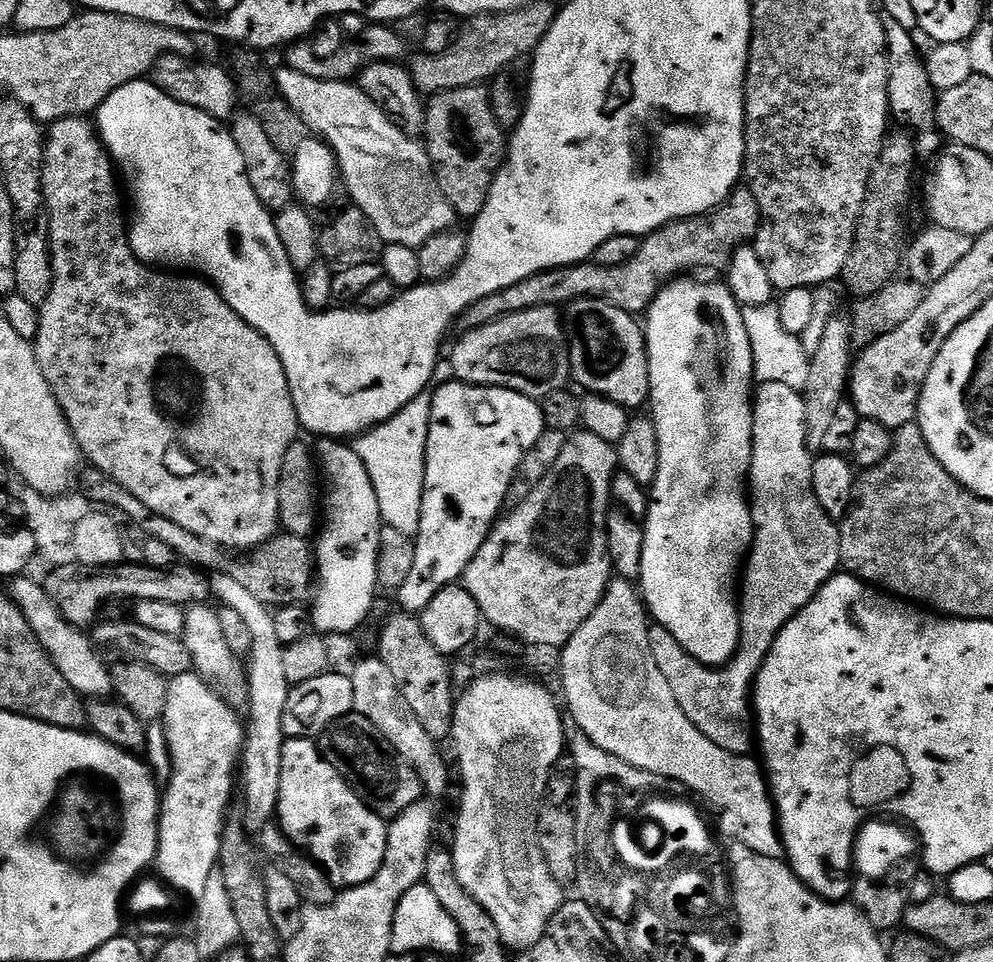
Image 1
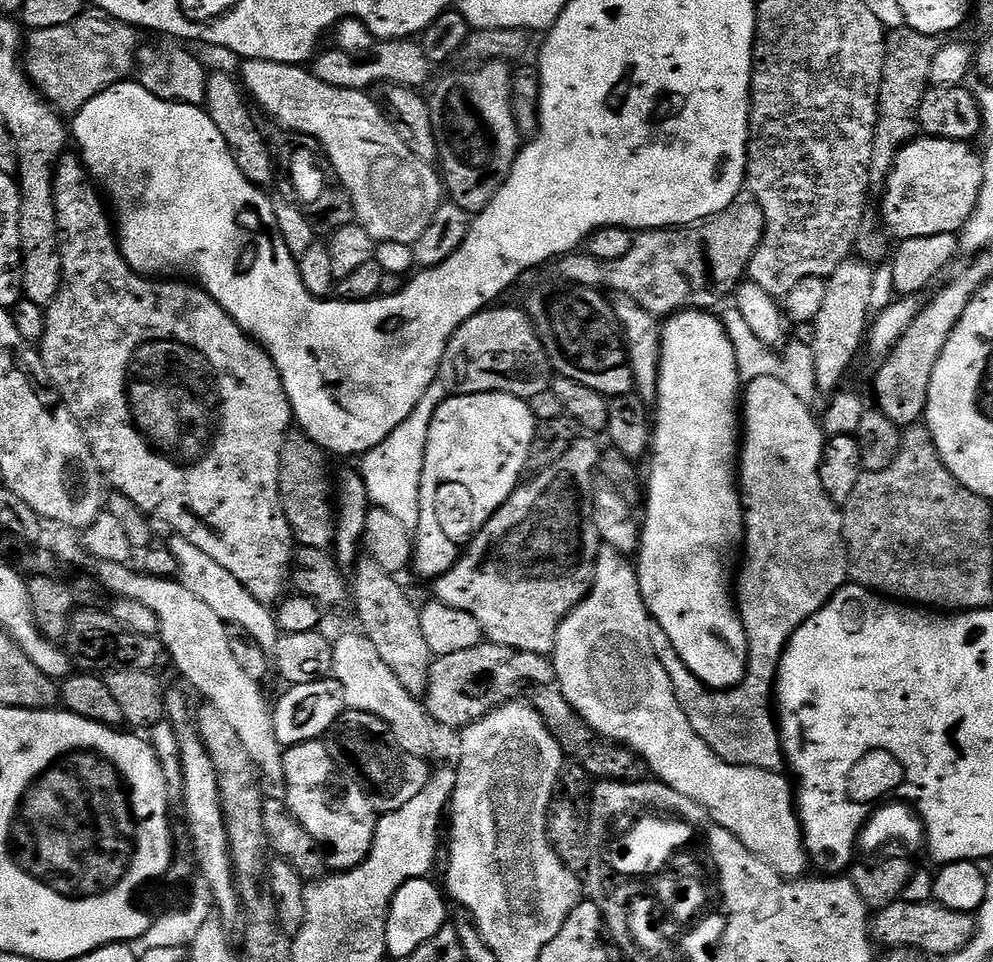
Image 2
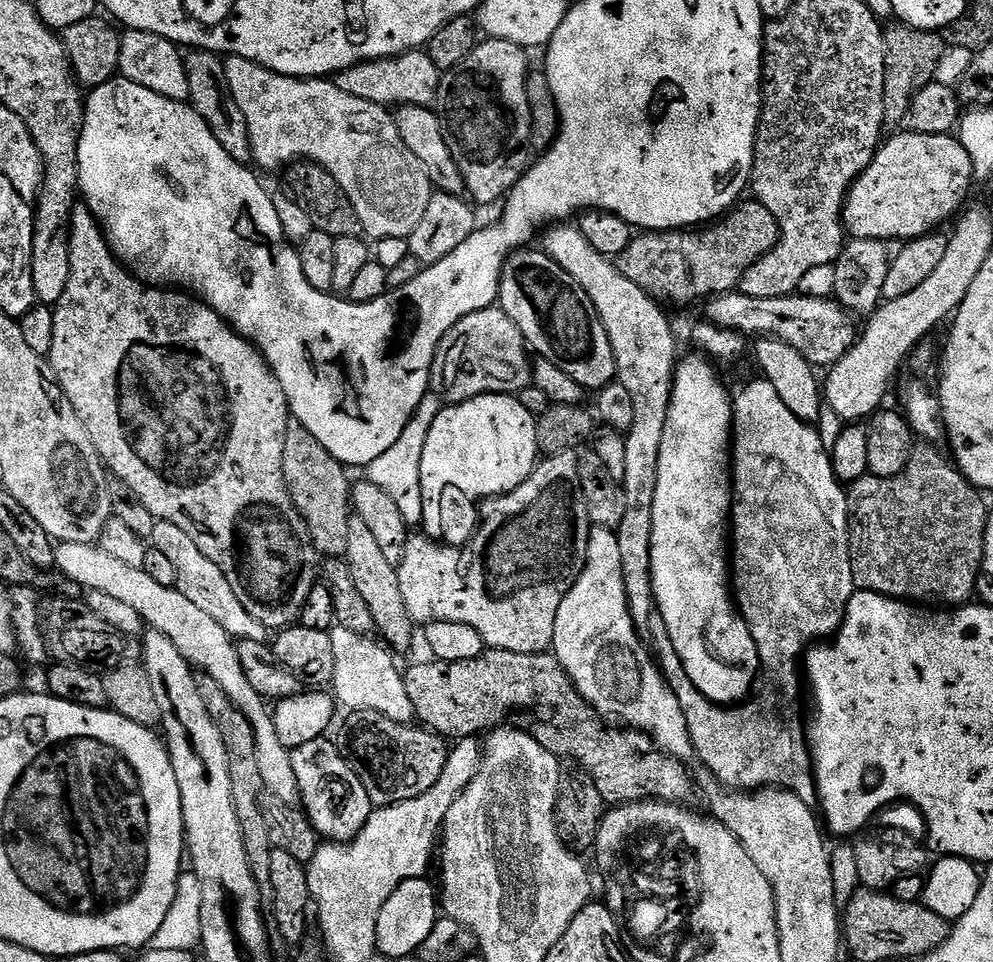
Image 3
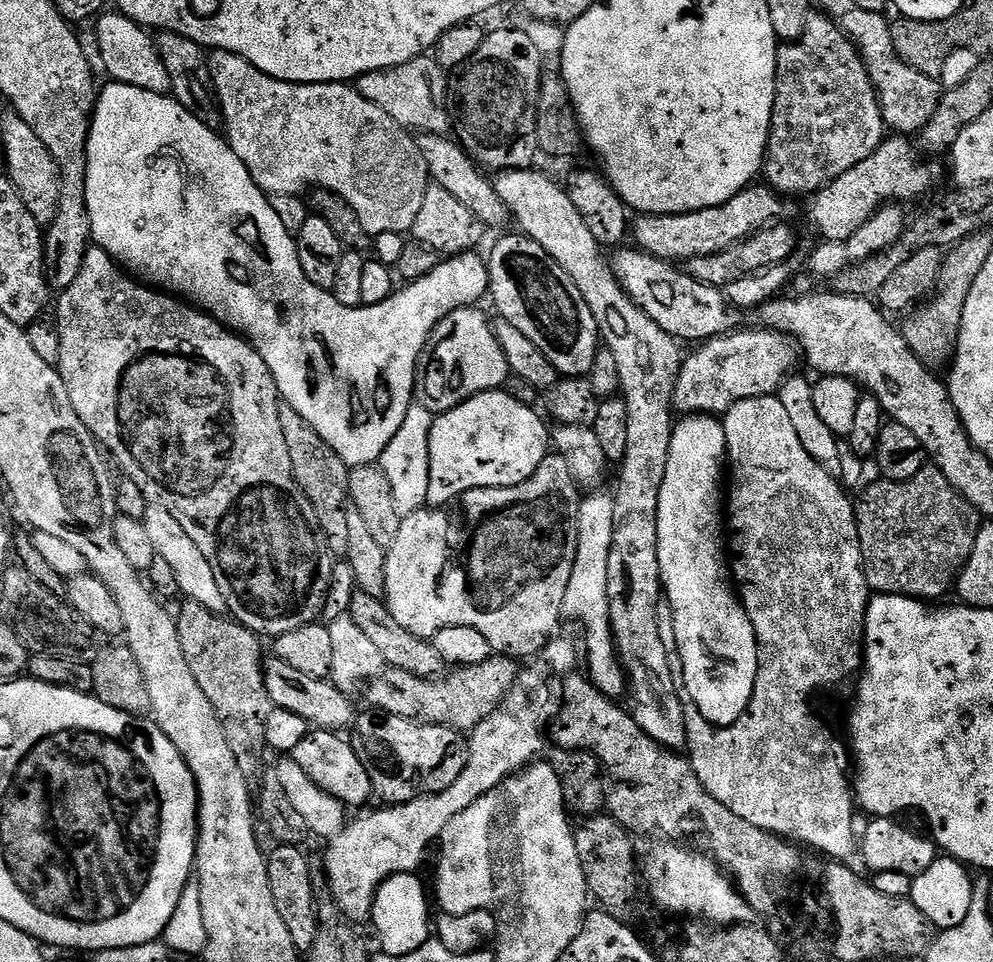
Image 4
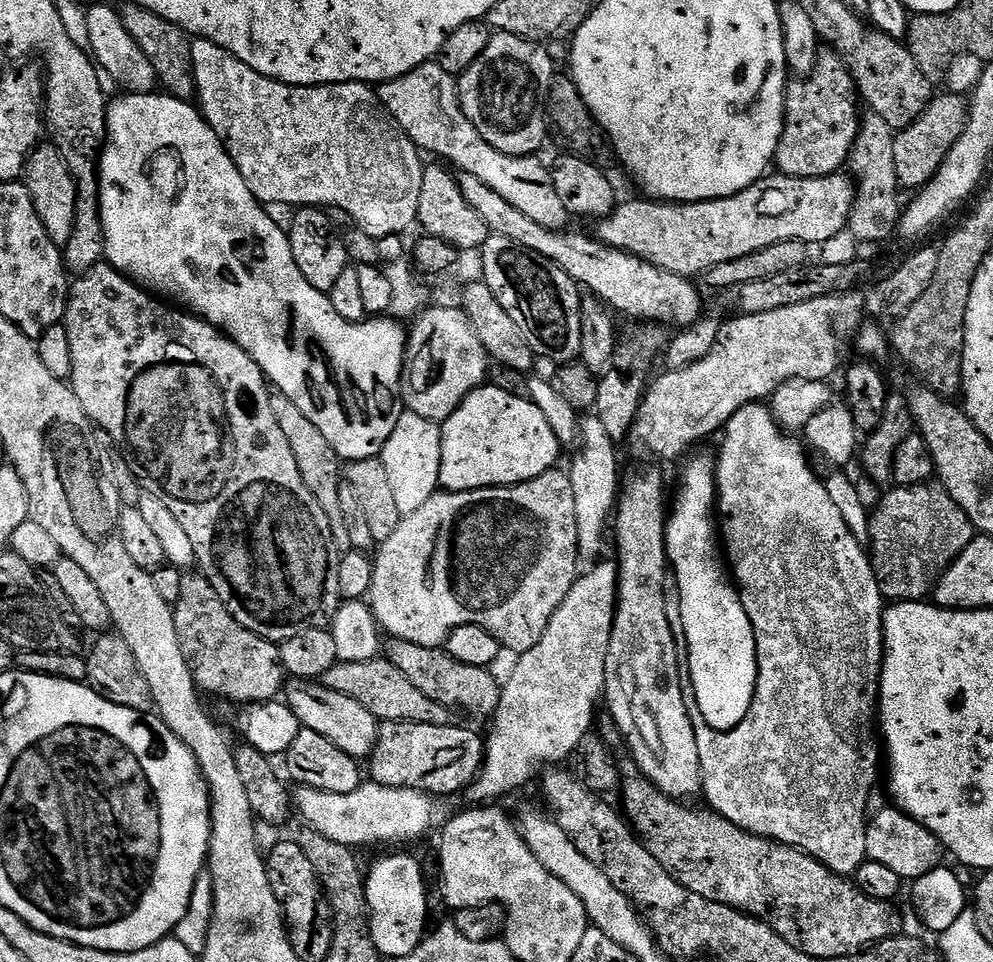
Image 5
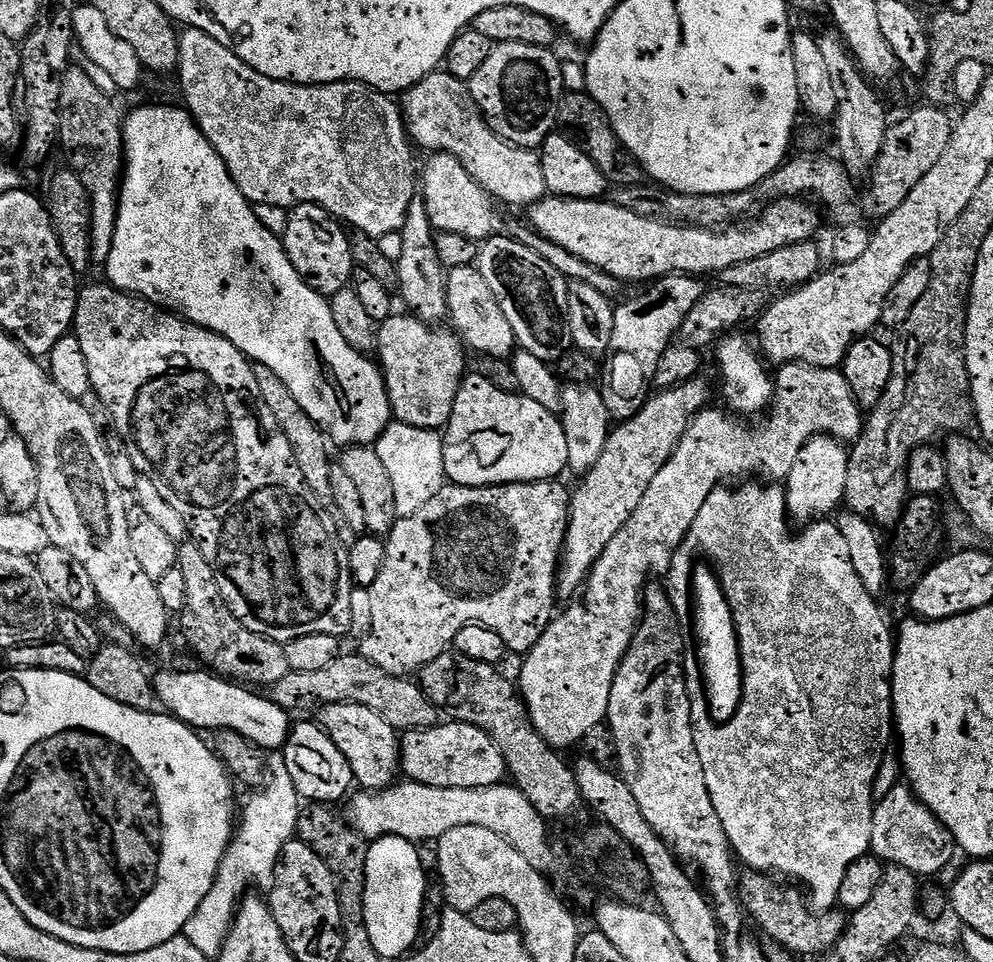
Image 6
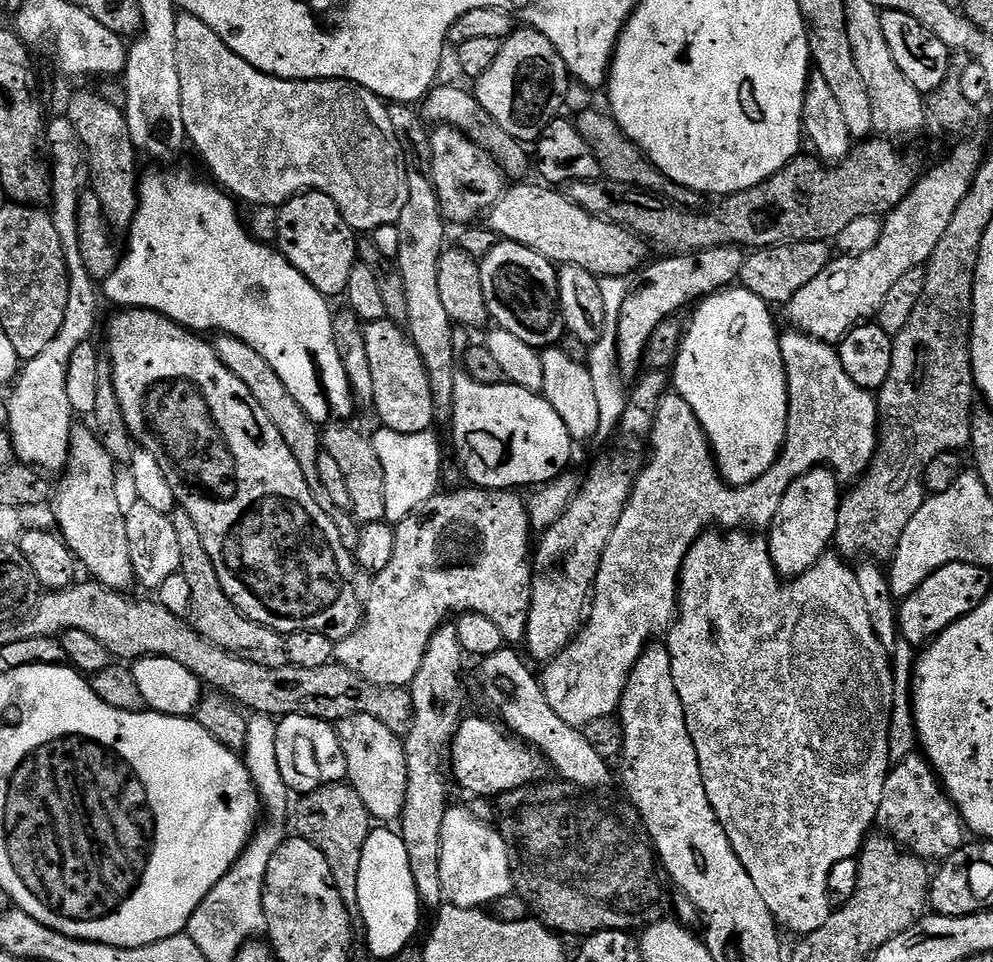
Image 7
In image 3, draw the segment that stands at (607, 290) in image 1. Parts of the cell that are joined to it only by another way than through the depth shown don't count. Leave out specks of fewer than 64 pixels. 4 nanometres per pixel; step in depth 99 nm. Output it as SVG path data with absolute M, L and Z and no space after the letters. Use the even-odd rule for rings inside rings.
M748 198L737 203L719 222L709 223L699 230L645 231L643 234L633 235L630 246L626 246L626 250L615 257L614 263L622 274L626 274L626 278L630 278L630 282L634 282L634 286L651 294L657 301L692 304L695 300L704 302L713 296L737 291L746 270L750 270L750 266L757 264L766 254L770 254L779 237L778 218L774 218L774 214L770 214L770 210L766 210L766 206L762 206L759 200Z

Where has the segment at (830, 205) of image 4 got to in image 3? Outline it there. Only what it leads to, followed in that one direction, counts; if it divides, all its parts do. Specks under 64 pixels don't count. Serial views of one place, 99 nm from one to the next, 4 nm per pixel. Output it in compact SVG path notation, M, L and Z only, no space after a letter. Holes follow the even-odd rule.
M911 130L900 131L904 132L890 137L889 140L887 137L881 143L870 166L866 166L866 170L852 183L852 188L848 191L843 217L844 231L851 239L900 239L905 242L916 240L920 236L935 233L939 224L946 223L952 215L955 217L965 207L964 199L972 188L972 180L974 181L970 154L966 154L966 146L962 146L959 138L952 134L931 136Z

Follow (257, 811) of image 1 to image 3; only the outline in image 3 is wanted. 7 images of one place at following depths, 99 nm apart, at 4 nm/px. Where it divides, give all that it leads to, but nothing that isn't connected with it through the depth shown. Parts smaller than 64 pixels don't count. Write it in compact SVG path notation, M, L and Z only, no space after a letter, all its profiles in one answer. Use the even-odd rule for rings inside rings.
M157 520L150 544L151 547L162 550L162 554L166 554L166 559L174 565L174 571L178 573L175 588L186 594L186 598L190 598L194 606L210 614L210 618L214 618L214 622L218 622L218 626L222 626L222 630L226 630L229 636L237 641L253 640L263 644L269 643L270 630L259 624L246 610L246 606L238 602L230 582L226 582L226 574L222 574L222 570L218 570L218 566L214 566L214 562L210 562L210 558L206 558L202 550L198 550L198 545L191 540L190 534L186 534L186 530L178 530L178 526L165 520Z

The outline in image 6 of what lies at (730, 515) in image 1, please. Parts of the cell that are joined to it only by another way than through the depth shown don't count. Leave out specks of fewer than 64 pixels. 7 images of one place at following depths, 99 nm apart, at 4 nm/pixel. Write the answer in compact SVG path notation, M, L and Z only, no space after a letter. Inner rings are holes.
M697 567L693 571L692 591L694 620L696 616L696 640L701 644L700 664L704 667L702 684L706 689L706 703L712 719L723 722L732 719L744 693L744 661L736 634L736 623L732 617L732 607L728 605L724 587L720 584L720 577L711 567Z

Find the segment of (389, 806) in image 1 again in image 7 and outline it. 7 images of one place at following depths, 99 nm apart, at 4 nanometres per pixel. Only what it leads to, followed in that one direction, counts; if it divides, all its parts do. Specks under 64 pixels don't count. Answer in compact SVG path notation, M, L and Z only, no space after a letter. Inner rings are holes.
M471 716L460 721L460 729L450 741L451 779L473 792L471 795L476 798L498 798L503 792L527 788L533 783L537 779L537 757L523 743L510 738L499 723L491 724L480 716Z

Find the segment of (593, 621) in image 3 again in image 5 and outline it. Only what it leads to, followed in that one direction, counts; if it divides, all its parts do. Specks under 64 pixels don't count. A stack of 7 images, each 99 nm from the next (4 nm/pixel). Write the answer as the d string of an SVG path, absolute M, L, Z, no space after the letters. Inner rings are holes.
M588 414L580 422L580 453L572 460L570 475L574 486L574 515L578 517L578 546L581 553L600 552L604 548L604 531L609 531L610 521L618 503L618 493L622 480L616 475L620 472L620 464L616 461L617 441L606 434L602 422L594 414Z

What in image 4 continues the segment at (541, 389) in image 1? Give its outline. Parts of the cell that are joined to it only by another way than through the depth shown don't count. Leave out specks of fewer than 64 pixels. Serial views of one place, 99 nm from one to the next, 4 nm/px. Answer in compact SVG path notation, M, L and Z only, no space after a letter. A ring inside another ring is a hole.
M479 307L459 308L454 310L430 334L424 352L416 367L415 403L426 406L434 414L448 412L454 406L466 402L479 392L495 392L503 389L510 379L506 354L502 354L502 346L496 337L495 327L480 313Z

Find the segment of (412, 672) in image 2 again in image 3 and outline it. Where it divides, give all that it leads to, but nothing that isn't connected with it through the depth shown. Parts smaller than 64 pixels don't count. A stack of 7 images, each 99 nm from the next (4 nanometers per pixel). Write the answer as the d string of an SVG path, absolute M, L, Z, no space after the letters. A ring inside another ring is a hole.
M355 514L350 518L349 541L346 542L346 554L343 559L348 562L350 578L354 578L354 586L358 586L363 600L366 601L366 606L370 606L370 614L374 614L379 639L397 653L406 651L412 644L414 622L402 598L400 573L397 565L384 557L379 543L373 537L371 530L366 527L366 522L362 522L362 518L358 518Z

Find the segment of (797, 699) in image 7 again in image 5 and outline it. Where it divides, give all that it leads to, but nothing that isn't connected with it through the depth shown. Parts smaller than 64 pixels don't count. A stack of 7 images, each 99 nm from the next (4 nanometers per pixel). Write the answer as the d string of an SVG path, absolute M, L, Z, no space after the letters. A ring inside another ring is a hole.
M757 402L755 404L747 404L742 406L742 410L738 410L730 418L730 422L723 429L722 437L724 436L724 445L720 448L720 456L716 460L716 495L718 497L718 528L722 533L722 548L726 553L727 563L730 565L731 575L734 577L734 583L740 593L740 601L742 606L746 610L746 614L750 618L752 623L752 629L756 635L756 658L760 665L758 670L758 678L756 679L756 689L754 690L754 698L752 699L752 705L750 710L746 714L746 718L742 718L742 722L737 728L731 728L729 732L714 732L712 727L706 722L706 718L702 718L702 714L698 710L698 702L696 701L696 695L694 694L694 686L692 680L686 674L681 675L680 681L682 682L682 698L686 702L686 710L690 714L690 722L694 726L694 734L696 735L696 741L698 742L698 758L700 759L700 778L702 781L702 796L703 799L708 799L707 807L713 812L717 812L722 818L726 818L738 826L742 830L746 830L750 834L755 836L764 836L767 840L776 840L780 844L788 844L792 848L800 848L803 852L807 852L808 855L813 856L818 862L822 862L832 872L837 872L839 876L851 877L859 870L860 865L864 863L866 859L866 830L868 829L867 823L863 816L863 810L866 809L866 800L870 796L870 790L872 787L878 784L878 778L876 775L881 775L882 772L882 744L879 739L872 740L872 735L877 735L878 732L878 709L880 706L880 675L882 674L882 666L884 665L884 609L886 607L886 601L884 595L878 590L878 578L874 574L872 569L872 562L869 553L865 550L865 547L861 544L861 541L854 538L854 534L850 534L850 526L846 526L846 522L842 519L842 514L838 510L838 506L834 506L834 502L830 502L830 494L826 494L826 486L823 479L818 475L815 476L812 473L812 468L808 465L808 460L804 457L806 448L799 439L791 440L793 438L787 431L777 424L775 418L772 416L772 411L769 407L766 407L763 403Z

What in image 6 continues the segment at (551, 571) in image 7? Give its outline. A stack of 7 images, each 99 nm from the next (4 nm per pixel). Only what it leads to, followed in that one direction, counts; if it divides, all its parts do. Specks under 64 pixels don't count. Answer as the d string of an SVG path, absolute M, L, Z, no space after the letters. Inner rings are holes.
M704 378L685 380L675 388L649 395L634 418L617 423L609 431L602 458L594 462L589 472L583 473L584 484L578 485L576 492L574 488L568 501L568 527L564 530L562 555L558 560L559 599L561 596L564 602L571 601L575 597L572 595L583 589L592 567L602 558L602 550L606 550L614 534L630 522L630 514L638 510L638 502L642 502L646 486L654 482L654 474L670 462L692 417L709 404L708 384Z

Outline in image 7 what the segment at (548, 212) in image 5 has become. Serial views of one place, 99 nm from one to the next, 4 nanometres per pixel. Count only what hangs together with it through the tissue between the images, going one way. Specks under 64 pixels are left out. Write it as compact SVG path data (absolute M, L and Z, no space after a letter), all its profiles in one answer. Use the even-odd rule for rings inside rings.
M441 83L433 87L432 91L422 101L422 115L429 125L447 126L456 128L459 132L465 132L475 144L479 144L491 155L492 159L504 169L505 177L520 178L527 168L530 168L530 156L524 153L525 145L514 139L506 130L502 130L482 110L482 106L476 101L475 95L464 88L455 88L452 84ZM441 87L441 88L440 88ZM424 107L424 108L423 108ZM516 176L516 177L512 177Z

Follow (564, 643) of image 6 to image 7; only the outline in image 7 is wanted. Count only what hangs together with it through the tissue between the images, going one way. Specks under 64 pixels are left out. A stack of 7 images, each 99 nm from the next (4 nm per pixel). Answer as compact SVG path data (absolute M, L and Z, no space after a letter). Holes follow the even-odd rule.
M788 330L788 333L785 331L781 335L780 349L787 376L787 436L774 466L762 474L762 478L744 487L727 485L720 479L712 447L688 403L675 394L665 394L660 400L650 433L652 457L640 476L638 472L635 477L632 493L622 510L622 518L618 518L618 526L614 526L614 534L610 534L610 542L606 542L586 623L568 647L543 665L542 683L546 702L550 702L554 714L558 714L562 722L583 729L585 724L594 722L594 718L611 716L619 709L628 676L638 658L649 644L671 629L678 615L680 571L688 548L715 525L712 524L715 520L725 524L728 530L748 526L744 524L771 525L786 490L810 469L825 466L835 473L841 483L850 484L860 479L871 464L879 444L877 397L850 378L842 367L839 351L833 345L799 330Z

